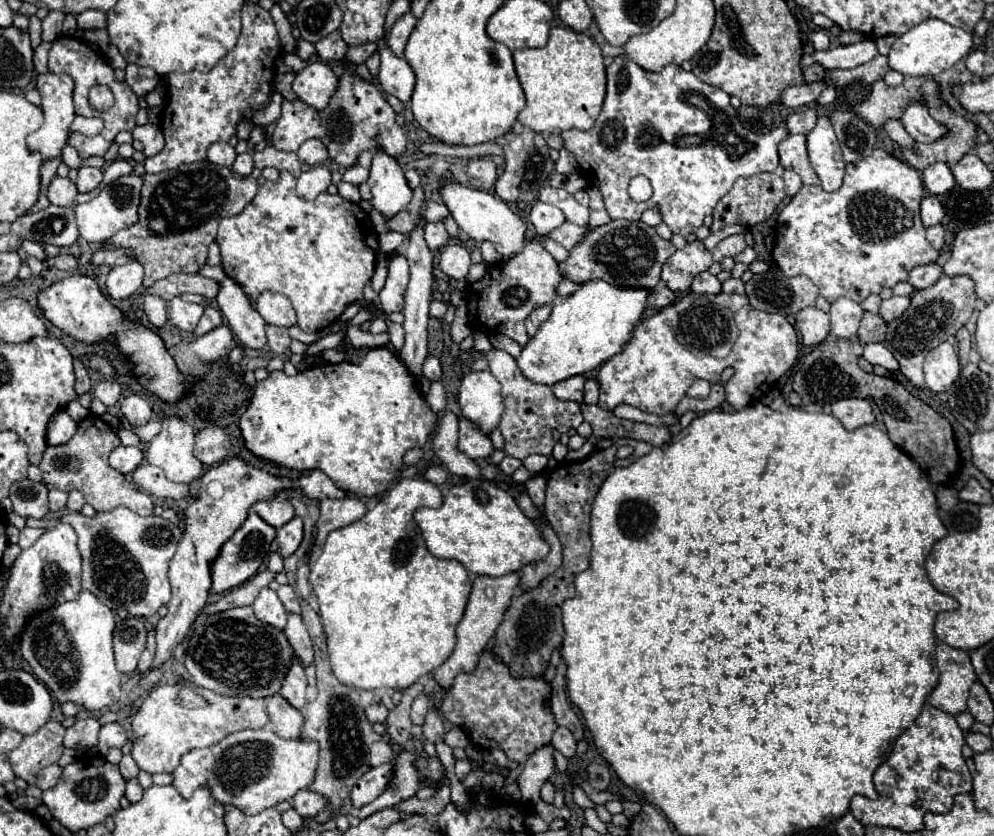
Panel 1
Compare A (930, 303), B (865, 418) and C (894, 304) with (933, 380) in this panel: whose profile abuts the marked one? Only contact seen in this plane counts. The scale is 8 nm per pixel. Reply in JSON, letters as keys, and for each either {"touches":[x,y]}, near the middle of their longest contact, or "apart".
{"A":{"touches":[924,361]},"B":"apart","C":"apart"}

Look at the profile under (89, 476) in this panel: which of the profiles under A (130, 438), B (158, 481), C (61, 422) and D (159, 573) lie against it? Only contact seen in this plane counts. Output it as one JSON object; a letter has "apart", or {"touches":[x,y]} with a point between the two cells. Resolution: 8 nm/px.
{"A":{"touches":[119,438]},"B":{"touches":[141,488]},"C":{"touches":[66,441]},"D":{"touches":[125,507]}}

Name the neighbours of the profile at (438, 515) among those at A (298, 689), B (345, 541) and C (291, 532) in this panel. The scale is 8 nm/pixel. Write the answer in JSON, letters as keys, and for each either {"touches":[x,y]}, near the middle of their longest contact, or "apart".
{"A":"apart","B":{"touches":[425,542]},"C":"apart"}

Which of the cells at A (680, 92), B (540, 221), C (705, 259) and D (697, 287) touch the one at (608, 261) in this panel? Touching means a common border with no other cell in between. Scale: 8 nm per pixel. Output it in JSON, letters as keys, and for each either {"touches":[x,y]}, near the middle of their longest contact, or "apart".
{"A":{"touches":[625,219]},"B":"apart","C":{"touches":[663,264]},"D":"apart"}

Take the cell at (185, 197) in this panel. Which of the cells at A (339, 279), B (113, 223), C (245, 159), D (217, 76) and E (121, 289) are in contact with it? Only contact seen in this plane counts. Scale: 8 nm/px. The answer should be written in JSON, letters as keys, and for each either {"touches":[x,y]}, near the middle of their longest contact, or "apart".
{"A":{"touches":[236,213]},"B":{"touches":[137,215]},"C":{"touches":[239,173]},"D":{"touches":[176,167]},"E":{"touches":[143,269]}}

